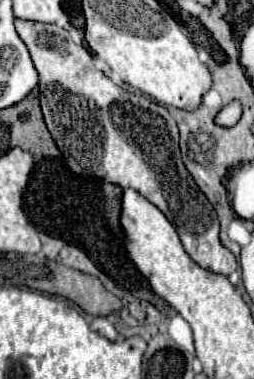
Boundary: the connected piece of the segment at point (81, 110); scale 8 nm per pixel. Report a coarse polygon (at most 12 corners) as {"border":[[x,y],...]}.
{"border":[[16,20],[68,168],[140,192],[200,268],[238,268],[164,106]]}

